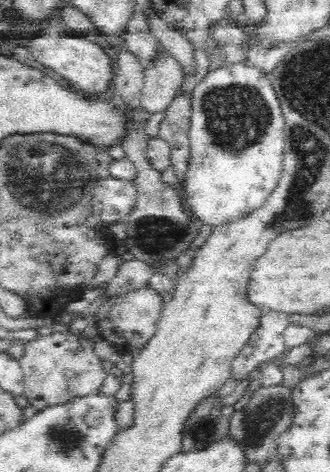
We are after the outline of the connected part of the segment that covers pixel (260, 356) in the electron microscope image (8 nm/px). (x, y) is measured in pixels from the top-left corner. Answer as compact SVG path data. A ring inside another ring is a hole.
M267 308L260 309L260 320L257 329L249 341L235 356L232 362L232 374L238 382L247 380L248 374L258 369L264 361L283 355L285 351L283 332L290 324L289 313Z

